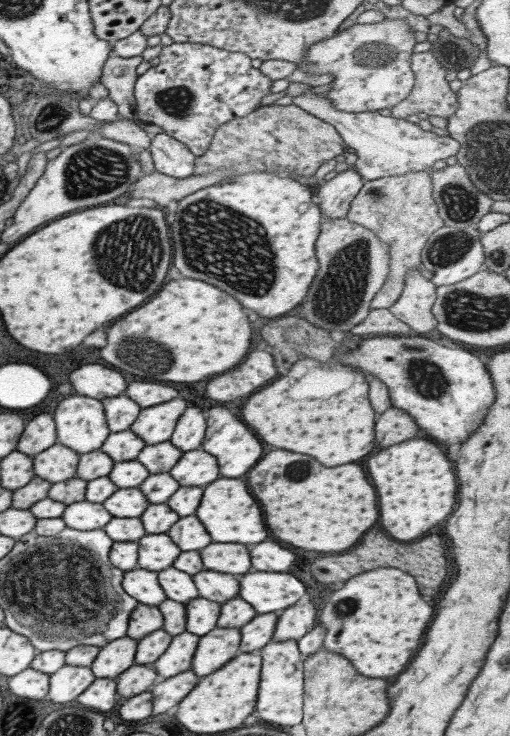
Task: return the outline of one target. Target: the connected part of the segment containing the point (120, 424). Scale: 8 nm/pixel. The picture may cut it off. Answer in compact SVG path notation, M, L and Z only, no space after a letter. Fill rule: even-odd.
M125 394L101 401L105 410L108 428L111 432L128 430L140 414L141 408Z

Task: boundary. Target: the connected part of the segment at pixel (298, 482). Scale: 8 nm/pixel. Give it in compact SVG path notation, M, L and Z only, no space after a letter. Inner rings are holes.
M274 450L248 472L248 484L262 504L272 534L302 550L342 552L378 520L376 492L356 464L326 468L310 456Z

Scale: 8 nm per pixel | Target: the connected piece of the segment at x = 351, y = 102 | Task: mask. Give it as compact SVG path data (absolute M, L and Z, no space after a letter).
M384 19L382 22L357 22L334 37L320 41L308 49L297 65L307 76L332 74L334 87L325 95L346 112L391 109L411 93L414 72L411 69L412 48L416 44L414 32L402 19Z

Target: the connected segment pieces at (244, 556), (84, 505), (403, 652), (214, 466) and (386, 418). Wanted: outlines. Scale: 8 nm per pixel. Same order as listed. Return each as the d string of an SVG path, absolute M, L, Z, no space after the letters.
M211 542L199 551L206 569L236 575L250 572L250 556L242 544Z
M87 500L68 504L61 517L65 527L82 531L104 529L113 518L102 504Z
M376 568L370 572L358 574L350 578L344 584L344 588L332 592L330 600L334 602L326 602L326 606L322 608L320 620L318 620L328 630L324 648L346 656L360 674L370 676L370 678L388 678L388 676L400 674L410 662L412 654L418 652L420 640L434 616L434 608L422 600L414 578L396 568Z
M202 448L182 453L169 473L180 486L205 487L221 476L217 460Z
M398 408L386 410L376 422L376 442L382 448L400 444L402 440L410 440L416 434L418 434L416 422L406 412L400 412Z

